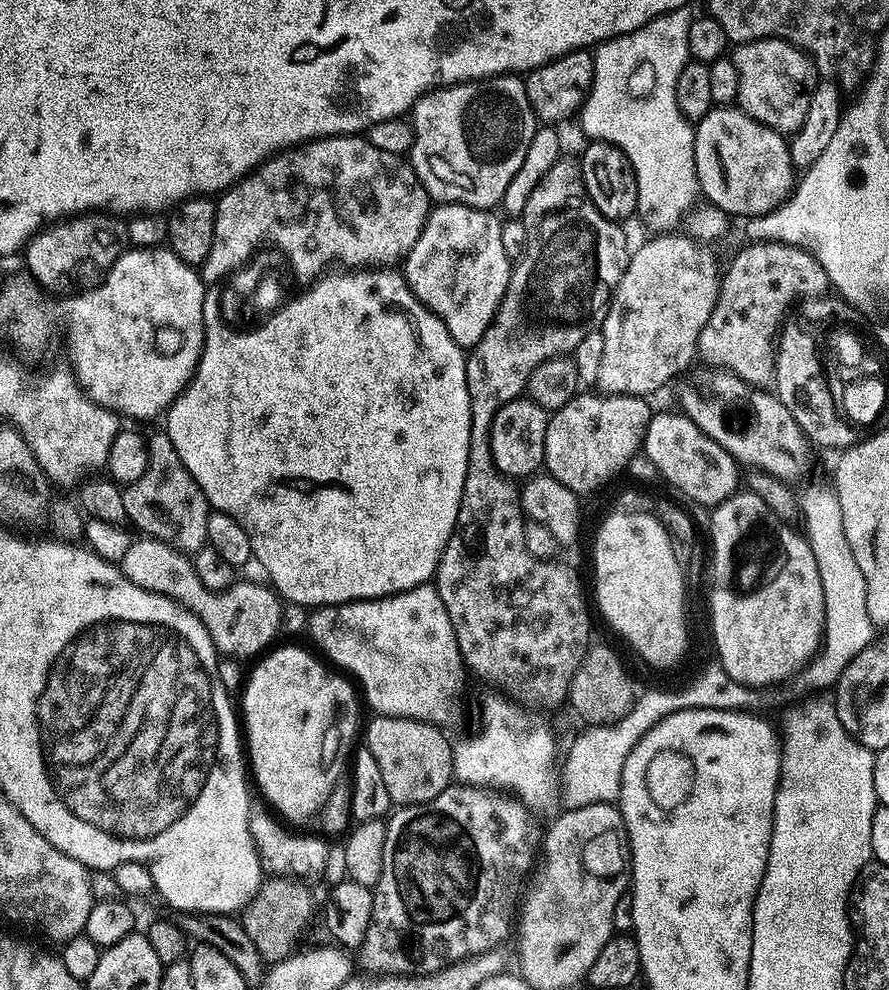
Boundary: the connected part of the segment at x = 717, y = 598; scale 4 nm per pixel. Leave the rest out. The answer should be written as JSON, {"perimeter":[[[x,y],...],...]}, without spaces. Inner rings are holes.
{"perimeter":[[[747,490],[737,491],[722,503],[715,505],[712,512],[712,573],[708,576],[708,612],[712,615],[712,640],[716,643],[718,663],[734,678],[734,682],[742,682],[747,688],[761,690],[779,685],[793,677],[817,652],[824,638],[824,599],[822,598],[822,578],[818,578],[818,562],[814,562],[814,554],[810,550],[807,539],[799,531],[792,529],[791,523],[781,520],[780,515],[762,498]]]}

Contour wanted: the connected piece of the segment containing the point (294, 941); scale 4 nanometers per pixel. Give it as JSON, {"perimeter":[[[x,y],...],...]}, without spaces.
{"perimeter":[[[274,876],[265,879],[260,885],[260,889],[256,892],[256,896],[251,904],[242,912],[242,923],[249,934],[250,939],[258,948],[258,954],[265,962],[275,962],[285,960],[286,957],[292,955],[301,947],[300,939],[304,936],[304,931],[312,924],[312,915],[317,915],[318,900],[312,897],[312,892],[307,883],[303,880],[293,880],[287,876]]]}

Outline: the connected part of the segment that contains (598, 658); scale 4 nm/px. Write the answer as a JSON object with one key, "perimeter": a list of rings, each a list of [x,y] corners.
{"perimeter":[[[593,643],[570,682],[567,703],[572,704],[573,710],[585,720],[585,725],[613,724],[630,714],[637,695],[638,688],[632,685],[619,654],[604,644]]]}

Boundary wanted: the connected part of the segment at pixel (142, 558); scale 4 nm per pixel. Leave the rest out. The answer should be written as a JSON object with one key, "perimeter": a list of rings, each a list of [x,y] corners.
{"perimeter":[[[133,539],[130,550],[126,550],[126,558],[122,558],[118,567],[127,580],[134,582],[134,586],[142,586],[142,590],[150,590],[178,602],[198,619],[204,616],[203,620],[208,620],[204,629],[207,631],[212,628],[210,638],[216,636],[213,646],[220,644],[217,653],[228,648],[225,657],[230,658],[234,652],[247,652],[250,658],[259,657],[269,647],[267,644],[282,632],[282,600],[267,583],[252,583],[241,579],[221,592],[210,590],[202,586],[191,559],[180,549],[161,540]]]}

